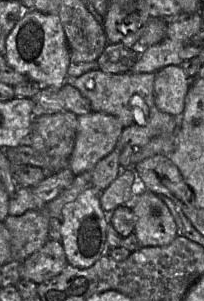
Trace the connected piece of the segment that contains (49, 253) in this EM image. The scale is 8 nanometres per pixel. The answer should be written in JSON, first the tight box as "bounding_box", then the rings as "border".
{"bounding_box":[20,239,67,284],"border":[[[49,239],[42,248],[22,262],[20,278],[40,284],[57,276],[67,263],[61,242]]]}

